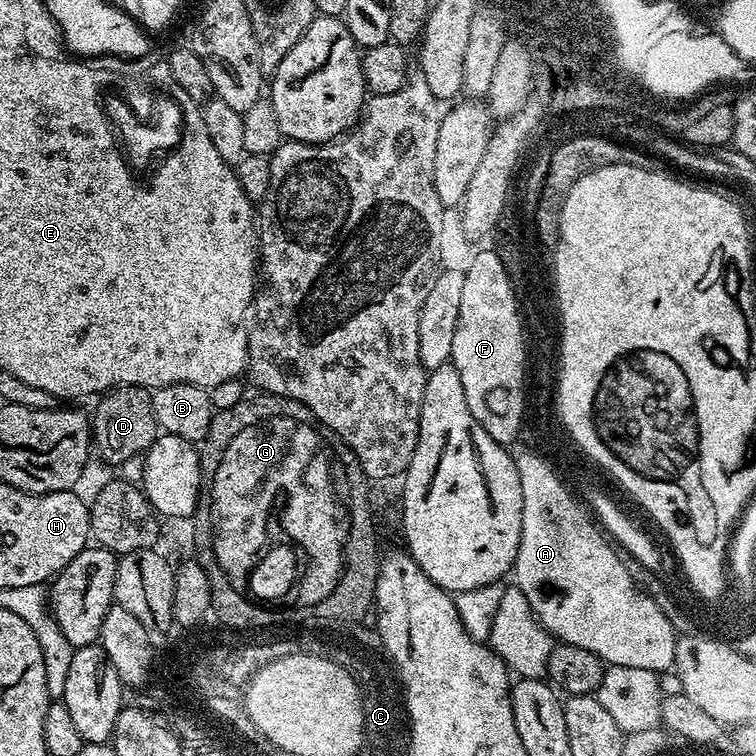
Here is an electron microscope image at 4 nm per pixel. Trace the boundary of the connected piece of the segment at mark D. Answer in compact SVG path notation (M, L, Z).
M126 386L113 388L95 401L94 412L94 448L108 464L124 464L147 452L149 446L156 441L158 429L154 418L152 394L147 388Z

